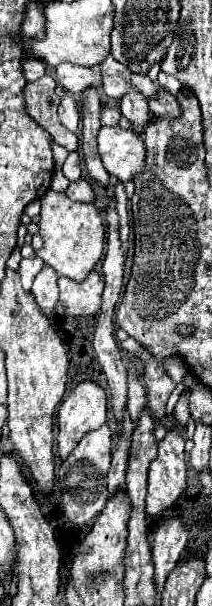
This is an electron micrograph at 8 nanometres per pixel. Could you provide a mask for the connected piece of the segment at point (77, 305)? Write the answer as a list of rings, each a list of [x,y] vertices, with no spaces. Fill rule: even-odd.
[[[90,272],[82,282],[70,280],[66,276],[58,278],[60,302],[70,316],[90,316],[102,306],[102,278],[98,272]]]

